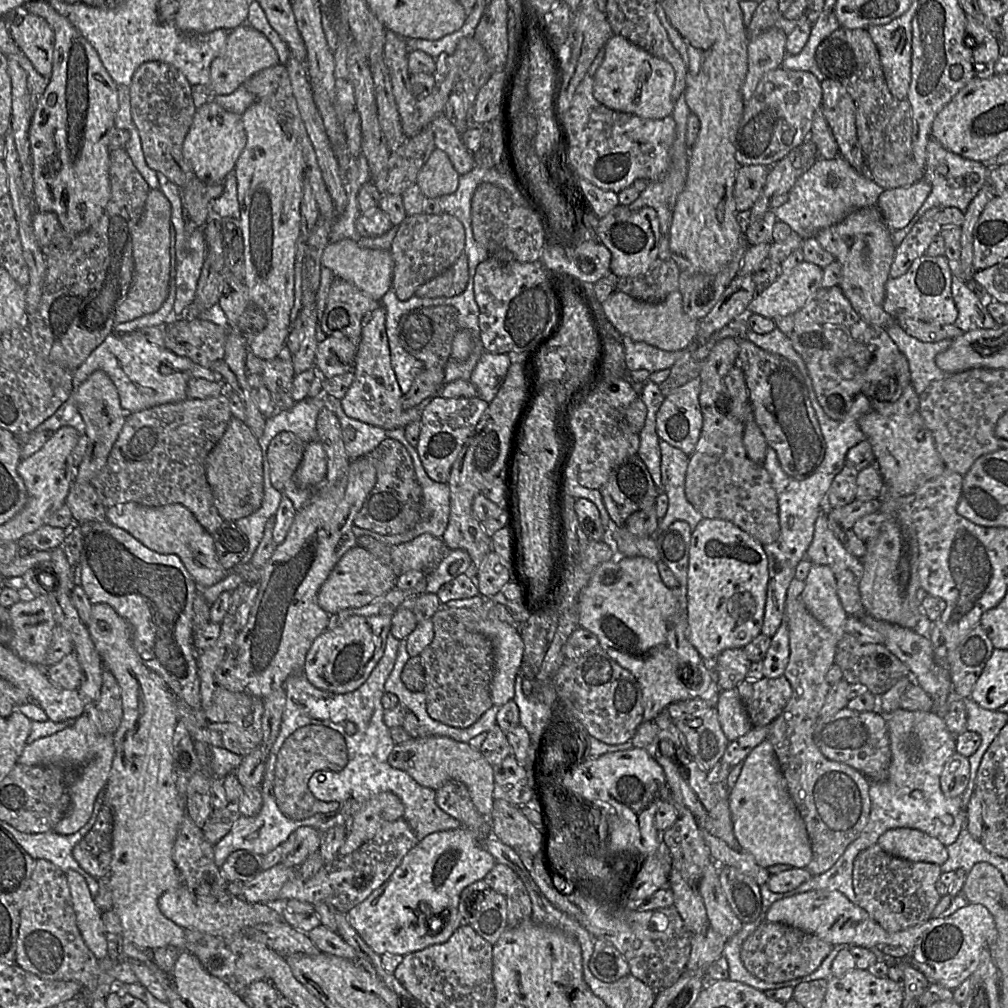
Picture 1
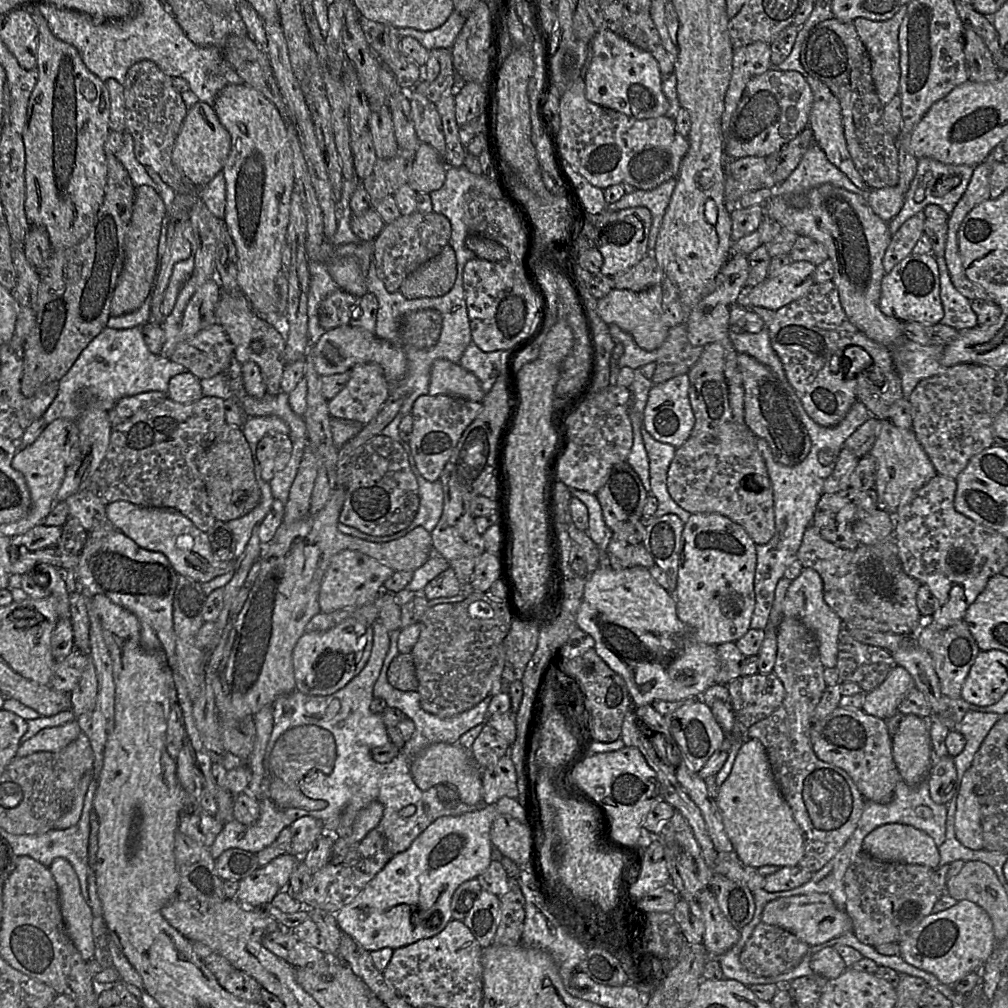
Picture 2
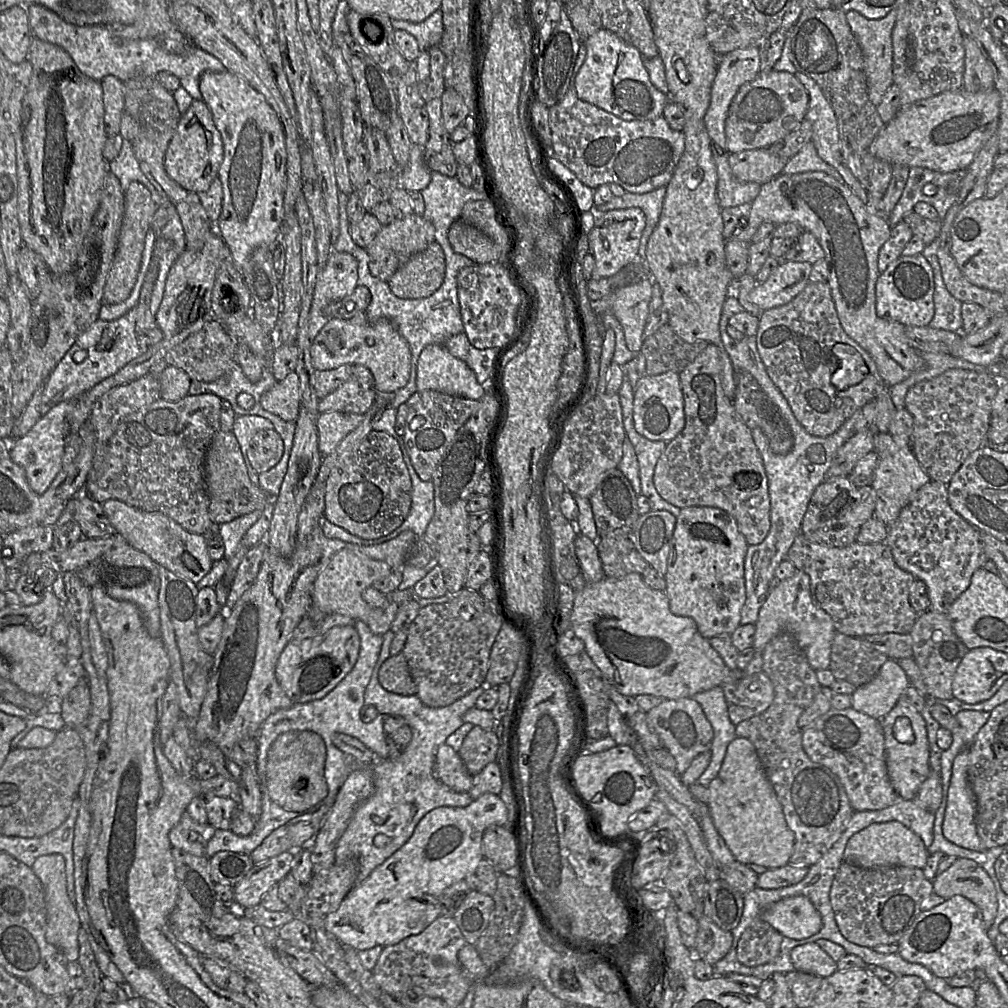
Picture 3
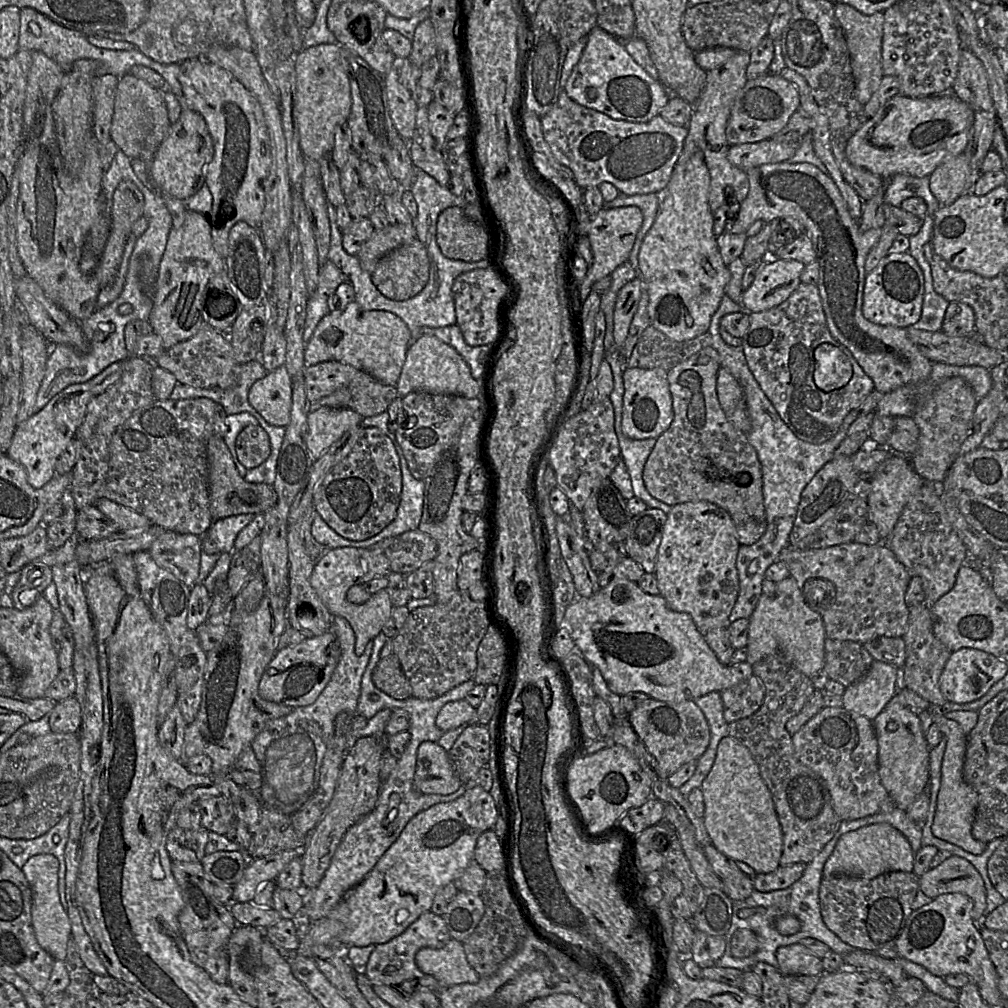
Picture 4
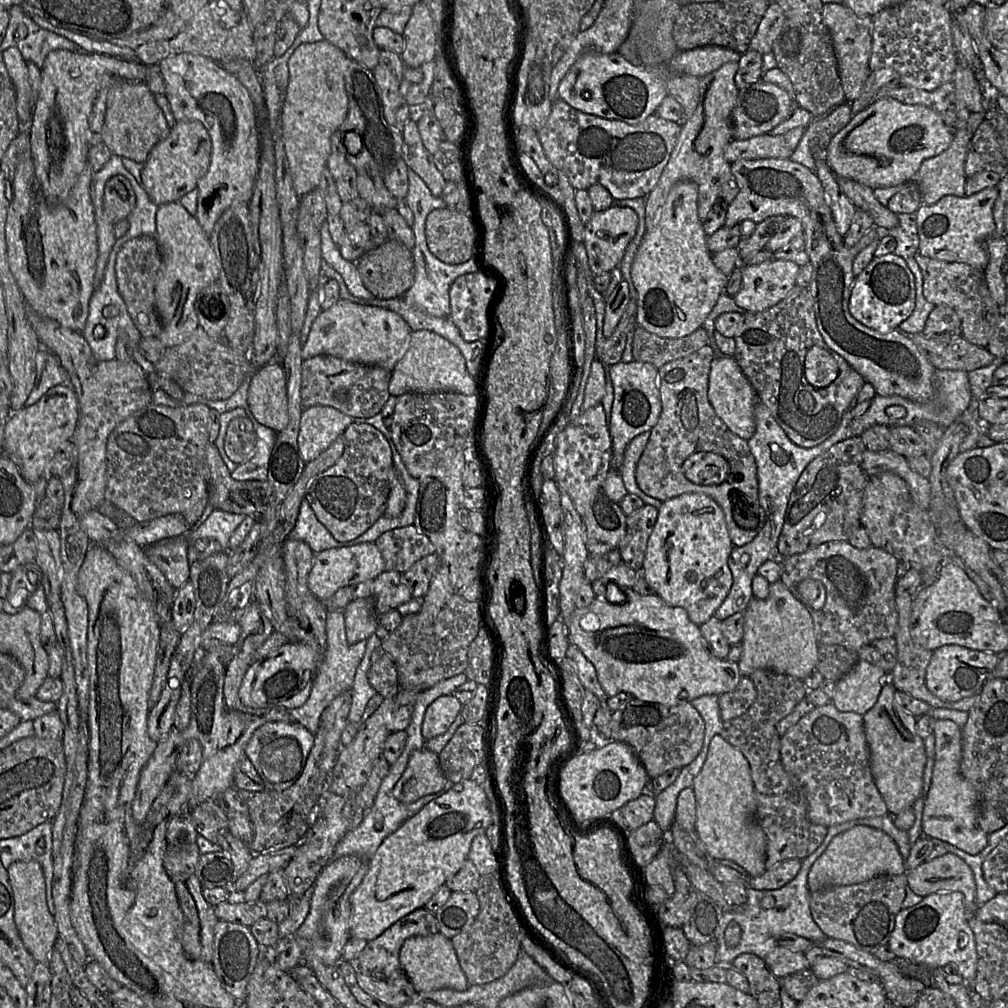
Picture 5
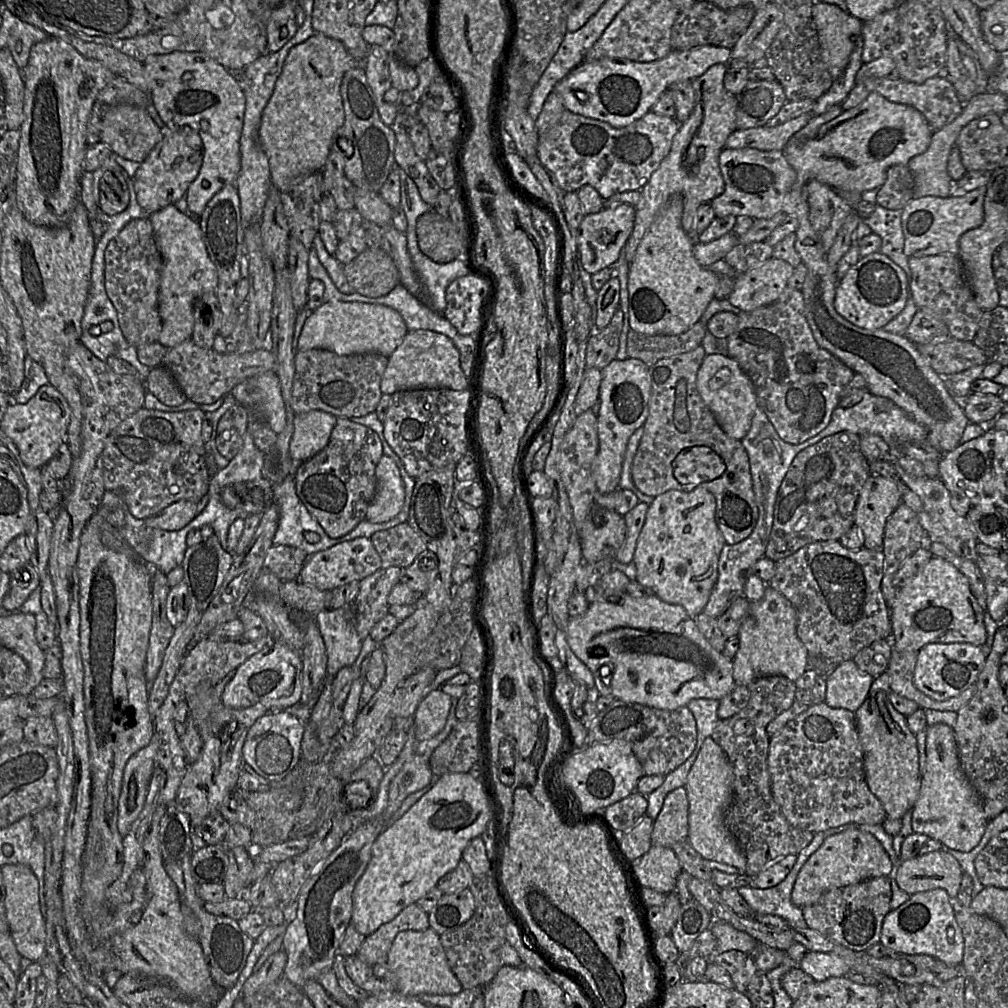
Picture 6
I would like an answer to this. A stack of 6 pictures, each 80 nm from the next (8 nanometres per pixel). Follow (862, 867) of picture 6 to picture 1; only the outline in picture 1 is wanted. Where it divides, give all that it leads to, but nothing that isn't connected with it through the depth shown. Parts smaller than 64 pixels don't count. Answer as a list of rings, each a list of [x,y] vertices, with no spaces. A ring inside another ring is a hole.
[[[895,828],[883,833],[876,844],[886,853],[912,862],[942,865],[948,858],[938,839],[912,828]]]

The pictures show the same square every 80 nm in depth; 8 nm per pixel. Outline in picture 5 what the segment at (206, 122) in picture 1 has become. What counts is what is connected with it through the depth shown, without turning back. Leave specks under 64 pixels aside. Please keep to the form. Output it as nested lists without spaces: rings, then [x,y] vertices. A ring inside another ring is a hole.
[[[198,120],[179,121],[165,139],[151,151],[140,176],[140,184],[159,207],[179,200],[193,191],[207,173],[211,156],[211,139],[203,123]]]

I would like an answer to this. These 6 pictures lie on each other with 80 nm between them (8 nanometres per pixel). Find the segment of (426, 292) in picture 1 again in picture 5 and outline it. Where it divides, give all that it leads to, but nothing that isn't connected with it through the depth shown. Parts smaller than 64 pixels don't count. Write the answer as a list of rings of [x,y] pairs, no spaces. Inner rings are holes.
[[[396,240],[365,252],[357,261],[357,269],[364,286],[381,300],[403,297],[414,285],[414,258],[412,250]]]

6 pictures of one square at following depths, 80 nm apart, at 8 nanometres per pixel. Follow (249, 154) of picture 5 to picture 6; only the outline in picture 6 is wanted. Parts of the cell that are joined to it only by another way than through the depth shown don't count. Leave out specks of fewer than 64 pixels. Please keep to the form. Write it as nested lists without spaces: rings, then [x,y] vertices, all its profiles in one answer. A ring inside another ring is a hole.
[[[175,51],[169,54],[152,55],[143,62],[149,96],[159,117],[170,129],[188,126],[197,131],[203,142],[203,163],[196,179],[189,185],[185,197],[188,208],[197,219],[208,202],[225,185],[234,184],[241,170],[240,139],[244,127],[246,98],[238,79],[224,66],[200,52]]]

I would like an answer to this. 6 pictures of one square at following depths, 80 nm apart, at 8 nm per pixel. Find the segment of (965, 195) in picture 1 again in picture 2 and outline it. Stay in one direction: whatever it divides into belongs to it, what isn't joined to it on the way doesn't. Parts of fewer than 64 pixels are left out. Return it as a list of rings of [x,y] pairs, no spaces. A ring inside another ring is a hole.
[[[921,158],[917,165],[917,174],[923,176],[912,199],[906,199],[900,212],[888,222],[891,236],[911,217],[923,212],[928,205],[937,205],[950,214],[963,196],[974,171],[974,166],[945,164],[932,158]]]

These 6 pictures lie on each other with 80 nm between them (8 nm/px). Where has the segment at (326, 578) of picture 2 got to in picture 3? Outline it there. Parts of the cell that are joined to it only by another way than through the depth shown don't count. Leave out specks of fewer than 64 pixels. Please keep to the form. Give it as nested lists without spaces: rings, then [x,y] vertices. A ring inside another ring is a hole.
[[[350,549],[337,552],[318,574],[313,585],[313,605],[326,615],[342,614],[365,623],[375,634],[383,635],[390,630],[398,606],[390,600],[384,609],[370,607],[362,598],[362,592],[372,584],[393,572],[393,568],[384,561],[374,560]]]

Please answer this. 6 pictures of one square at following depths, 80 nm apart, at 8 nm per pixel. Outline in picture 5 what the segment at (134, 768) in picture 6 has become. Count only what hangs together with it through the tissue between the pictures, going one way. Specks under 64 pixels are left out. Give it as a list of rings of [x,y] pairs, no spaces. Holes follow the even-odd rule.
[[[174,729],[168,736],[156,741],[157,747],[140,775],[137,792],[131,806],[133,820],[142,823],[169,775],[171,766],[168,757],[181,740],[181,732]]]

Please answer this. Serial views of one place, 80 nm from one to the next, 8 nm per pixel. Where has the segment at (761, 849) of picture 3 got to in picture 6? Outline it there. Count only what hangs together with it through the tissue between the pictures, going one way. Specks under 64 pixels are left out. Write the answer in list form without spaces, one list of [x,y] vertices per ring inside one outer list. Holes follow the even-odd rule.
[[[711,737],[706,738],[684,785],[689,801],[687,840],[704,859],[744,870],[746,857],[724,824],[724,813],[731,799],[732,781],[733,768],[725,752]]]

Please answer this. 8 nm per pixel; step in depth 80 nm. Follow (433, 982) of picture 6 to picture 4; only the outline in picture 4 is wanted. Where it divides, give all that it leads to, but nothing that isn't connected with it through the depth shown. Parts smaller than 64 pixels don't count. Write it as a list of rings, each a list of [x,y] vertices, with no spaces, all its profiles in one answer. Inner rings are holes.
[[[451,939],[442,947],[420,949],[415,962],[424,974],[434,977],[442,989],[480,980],[466,959],[463,944],[457,940]]]

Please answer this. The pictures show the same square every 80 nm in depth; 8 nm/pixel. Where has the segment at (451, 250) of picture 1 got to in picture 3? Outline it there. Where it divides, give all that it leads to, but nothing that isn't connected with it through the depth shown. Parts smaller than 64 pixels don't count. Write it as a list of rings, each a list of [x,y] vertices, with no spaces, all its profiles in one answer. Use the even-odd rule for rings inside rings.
[[[413,213],[404,218],[395,219],[388,225],[382,226],[365,248],[369,258],[369,270],[374,277],[387,282],[412,255],[425,250],[433,242],[435,242],[435,227],[422,215]]]

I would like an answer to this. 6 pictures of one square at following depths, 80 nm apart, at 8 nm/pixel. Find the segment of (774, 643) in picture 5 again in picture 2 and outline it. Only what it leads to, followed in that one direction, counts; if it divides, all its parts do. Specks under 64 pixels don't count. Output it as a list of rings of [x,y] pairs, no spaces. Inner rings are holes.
[[[804,568],[801,574],[792,580],[790,586],[787,589],[785,598],[781,605],[773,605],[769,621],[767,623],[766,629],[777,629],[782,620],[786,617],[792,617],[800,620],[818,640],[819,656],[820,660],[825,668],[835,667],[837,663],[837,646],[838,646],[838,636],[840,631],[843,629],[843,623],[840,617],[826,604],[823,598],[823,581],[820,574],[812,568]]]

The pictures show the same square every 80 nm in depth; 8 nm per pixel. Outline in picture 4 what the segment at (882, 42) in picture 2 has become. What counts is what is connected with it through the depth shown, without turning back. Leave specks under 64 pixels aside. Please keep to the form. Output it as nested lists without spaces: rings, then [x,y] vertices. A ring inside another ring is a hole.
[[[835,2],[835,17],[838,20],[847,42],[850,63],[855,81],[855,96],[861,104],[866,104],[879,88],[884,76],[882,67],[882,38],[884,13],[865,15],[852,6]]]

